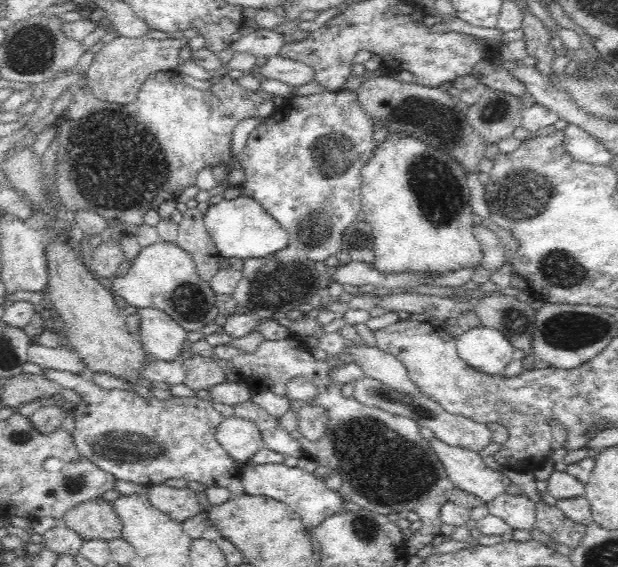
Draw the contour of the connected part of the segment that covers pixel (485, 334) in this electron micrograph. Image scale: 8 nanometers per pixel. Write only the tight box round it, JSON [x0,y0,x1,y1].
[457,326,513,375]

